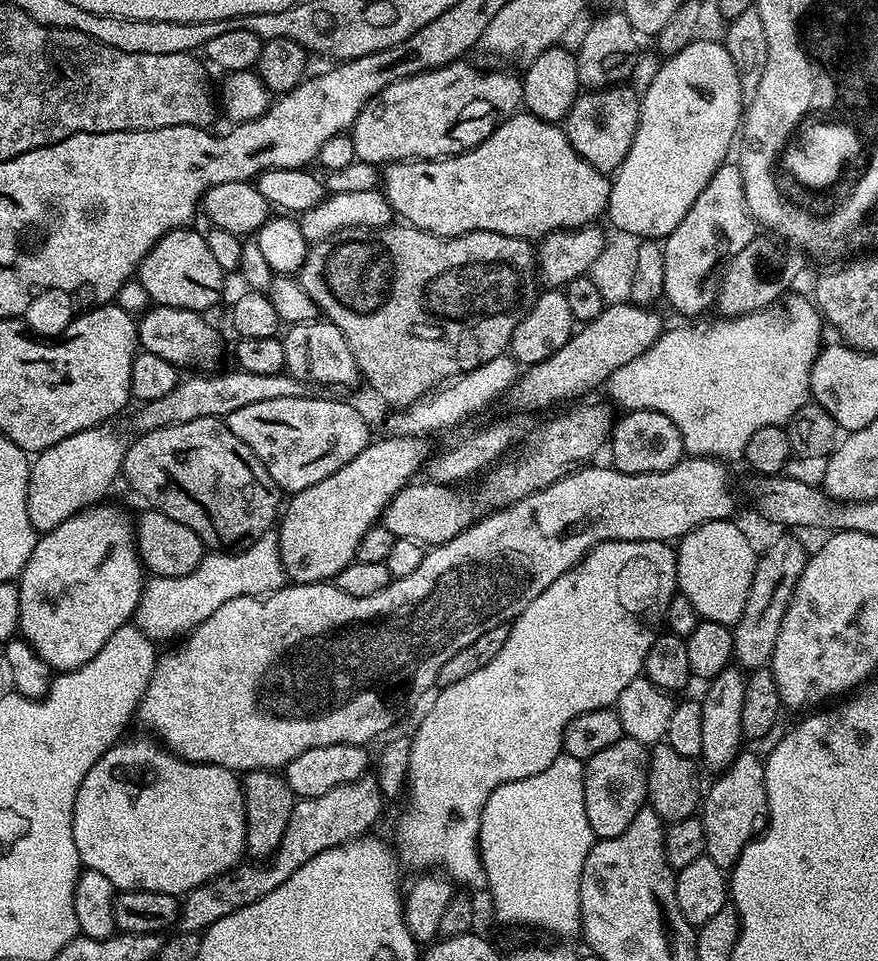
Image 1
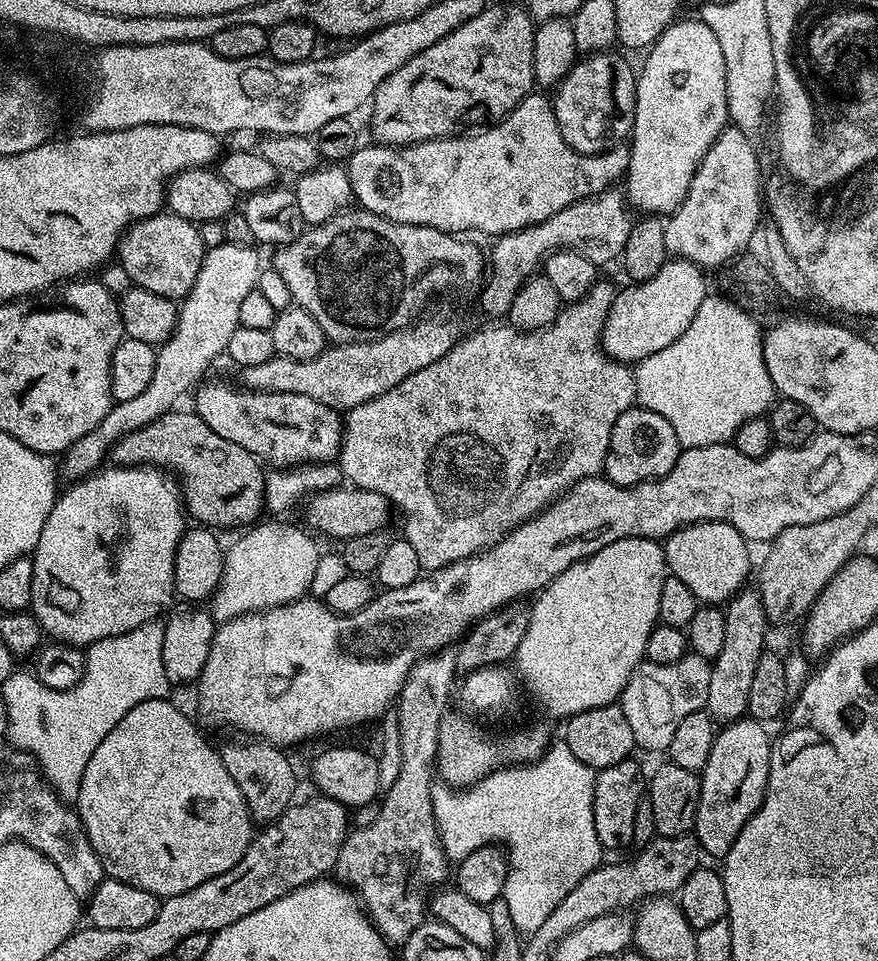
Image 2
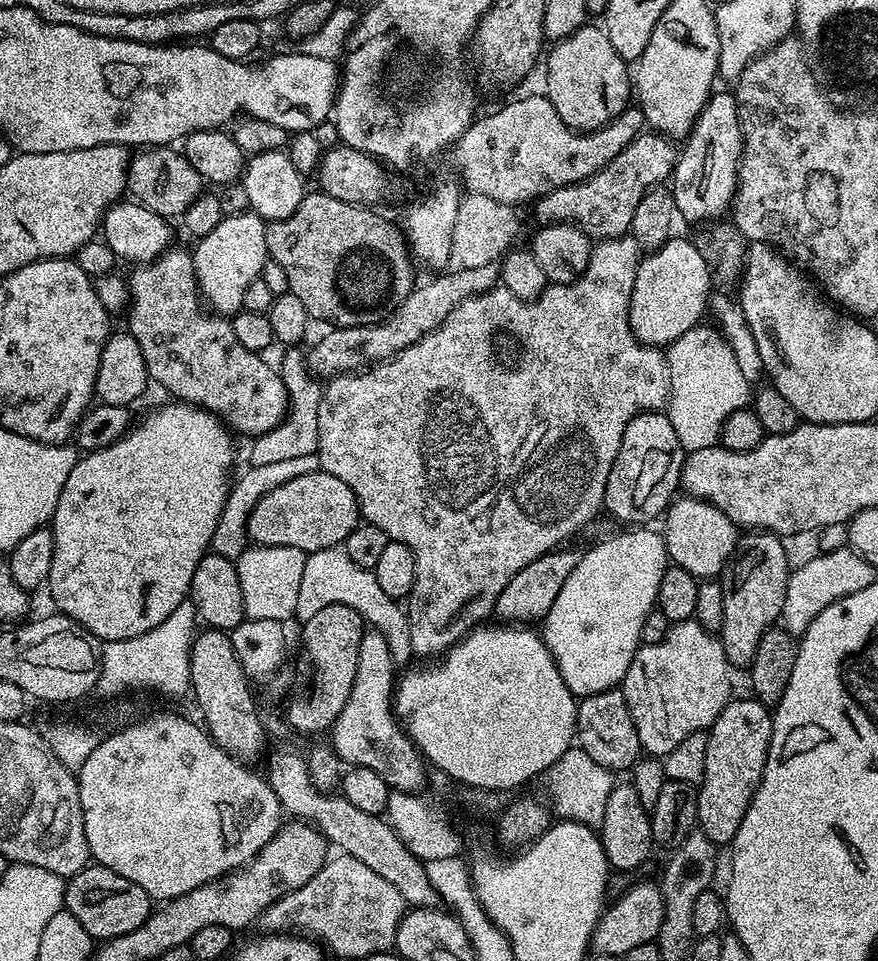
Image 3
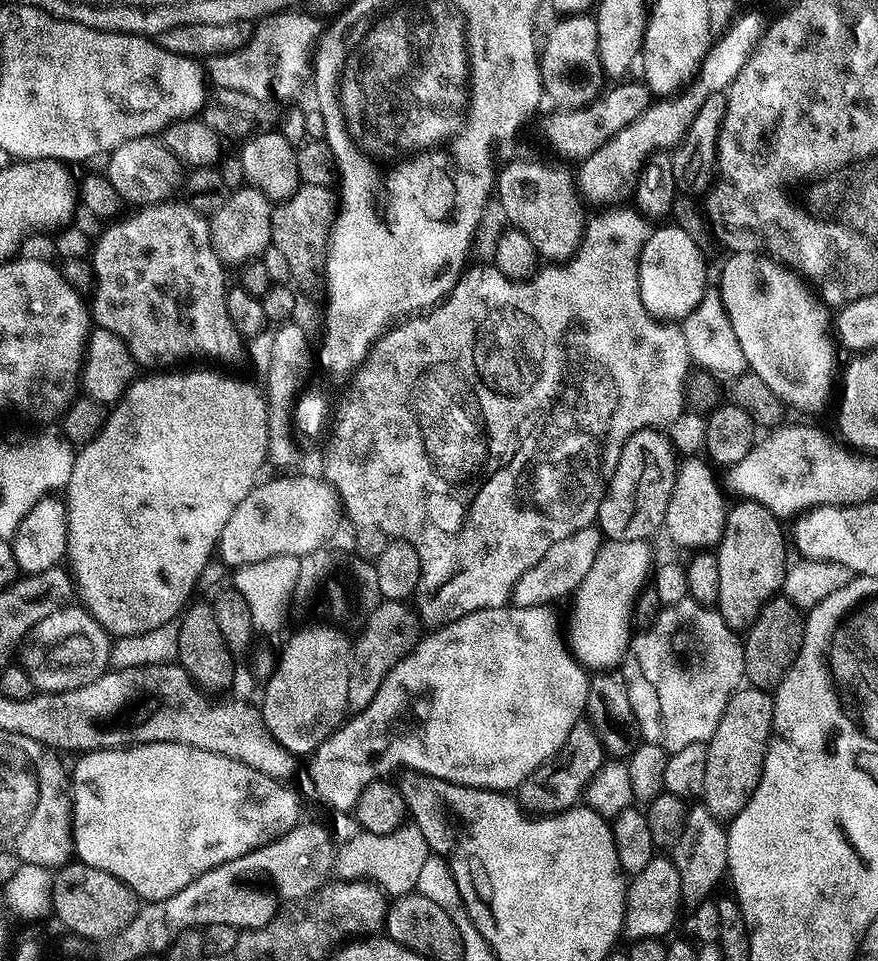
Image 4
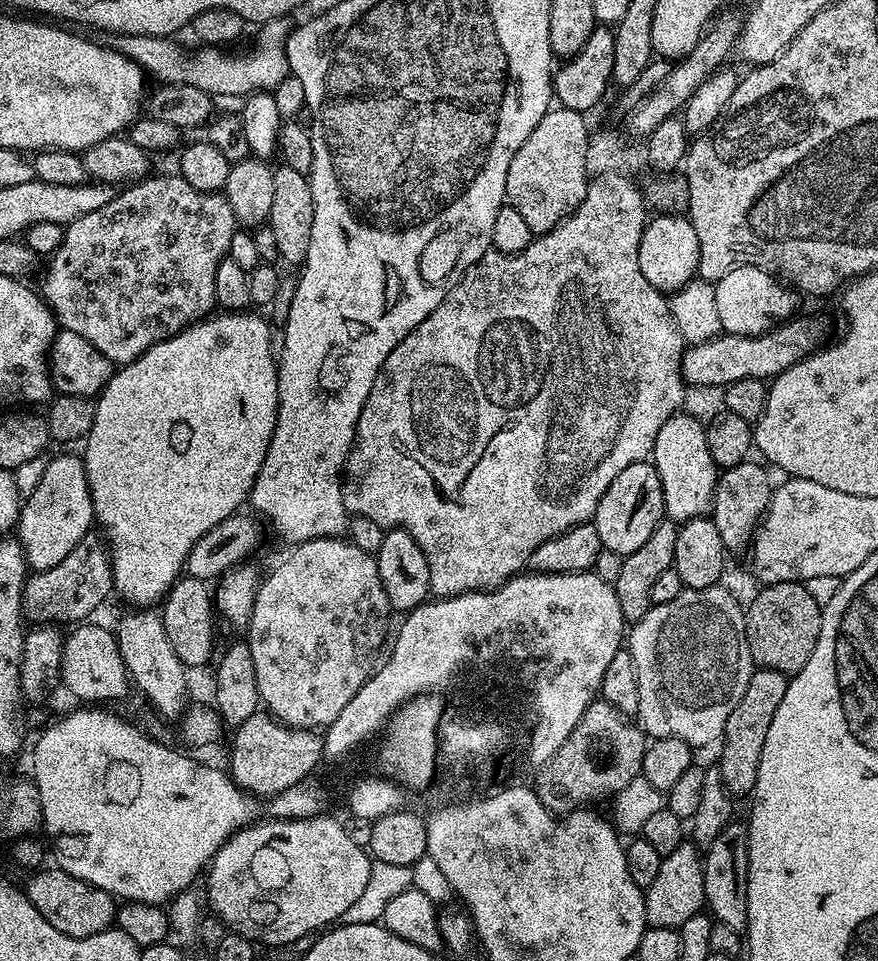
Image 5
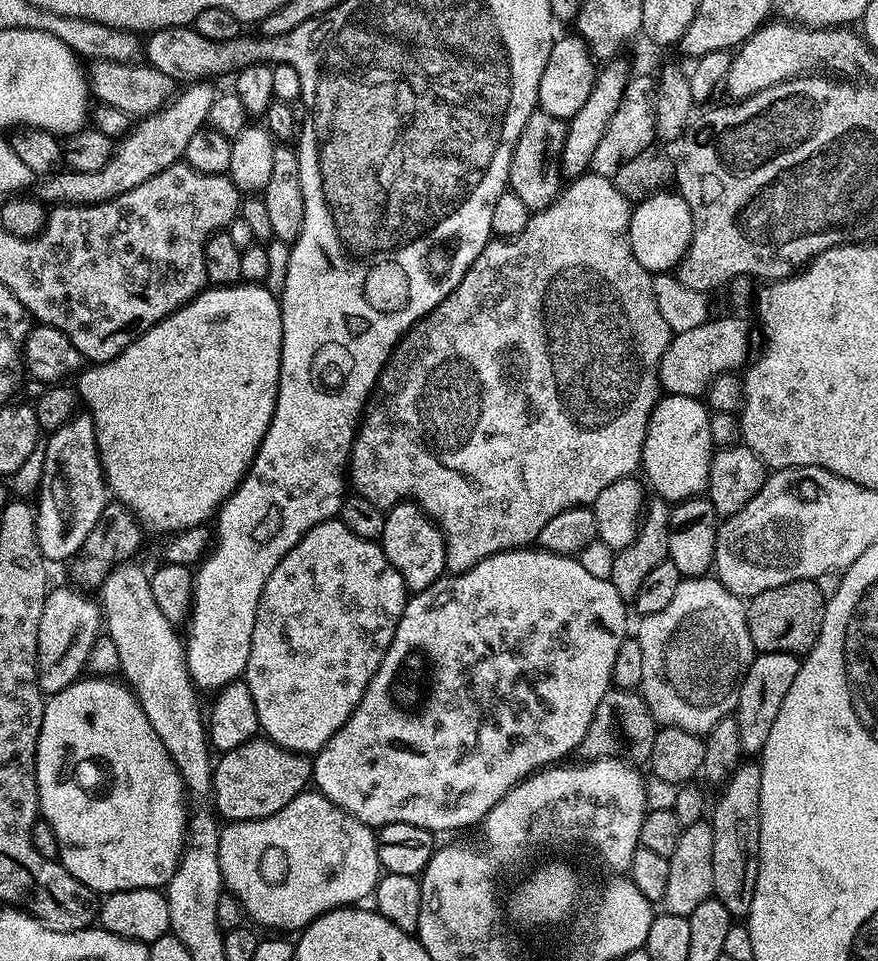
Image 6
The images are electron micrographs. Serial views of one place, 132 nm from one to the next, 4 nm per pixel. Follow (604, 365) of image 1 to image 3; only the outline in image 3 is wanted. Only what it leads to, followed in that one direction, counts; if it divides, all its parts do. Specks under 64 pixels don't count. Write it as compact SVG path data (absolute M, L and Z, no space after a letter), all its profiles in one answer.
M691 239L668 240L657 252L647 253L636 271L628 315L632 335L642 344L673 344L682 338L682 334L686 334L686 330L705 319L711 288L706 262L702 262L702 254L698 254L695 243Z

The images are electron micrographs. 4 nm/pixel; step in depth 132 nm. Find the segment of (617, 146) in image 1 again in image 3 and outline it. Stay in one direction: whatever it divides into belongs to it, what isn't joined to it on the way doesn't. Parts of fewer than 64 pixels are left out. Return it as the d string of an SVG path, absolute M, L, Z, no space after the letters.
M585 22L581 28L574 30L564 40L557 40L551 45L552 53L548 56L548 65L544 68L544 84L548 101L558 110L558 118L566 122L566 126L575 128L577 132L593 132L606 126L625 112L634 96L634 80L630 75L630 64L614 50L610 38L603 27Z

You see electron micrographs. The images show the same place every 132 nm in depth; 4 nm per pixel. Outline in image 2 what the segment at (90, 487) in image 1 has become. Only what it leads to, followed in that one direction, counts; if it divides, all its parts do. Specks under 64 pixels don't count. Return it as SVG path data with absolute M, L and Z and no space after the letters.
M225 242L217 248L209 248L202 258L202 270L194 278L194 286L183 297L178 308L176 329L172 337L159 345L154 366L154 378L138 398L129 398L121 404L113 403L112 409L102 418L102 422L90 434L78 438L63 453L61 473L67 481L84 479L97 471L109 459L112 447L123 436L154 422L162 414L173 411L184 395L191 393L209 375L208 367L219 356L223 357L230 346L234 330L240 327L238 313L246 294L257 291L262 263L257 249L252 246L238 246Z

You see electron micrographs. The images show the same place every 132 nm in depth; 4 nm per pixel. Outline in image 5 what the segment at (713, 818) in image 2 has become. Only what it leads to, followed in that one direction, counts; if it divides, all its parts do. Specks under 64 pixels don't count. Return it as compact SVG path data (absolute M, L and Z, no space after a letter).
M756 668L738 706L734 706L734 714L726 718L722 743L719 745L718 767L722 782L733 797L747 797L756 784L758 766L762 762L762 746L766 746L766 730L770 730L770 722L774 722L774 710L778 710L778 702L782 702L788 682L789 677L783 672Z

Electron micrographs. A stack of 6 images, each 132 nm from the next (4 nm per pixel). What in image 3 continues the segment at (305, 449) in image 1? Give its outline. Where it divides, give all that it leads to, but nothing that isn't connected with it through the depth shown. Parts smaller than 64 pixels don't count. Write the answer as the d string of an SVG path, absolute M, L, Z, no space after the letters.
M177 246L169 247L167 250L160 253L154 260L149 260L139 266L131 269L132 276L127 277L128 281L128 307L126 309L126 317L128 316L128 331L133 338L138 342L138 346L142 346L142 358L146 358L146 370L148 371L149 381L153 385L161 384L166 391L169 392L169 397L175 398L177 401L185 404L195 404L198 408L204 408L207 412L212 412L215 416L220 417L225 425L233 433L255 438L266 434L267 431L274 430L288 415L288 396L286 386L283 385L283 380L280 377L279 371L275 367L272 368L264 361L265 357L258 352L246 350L246 346L242 346L242 342L238 342L238 338L232 329L231 319L225 318L219 314L207 314L204 316L205 309L202 307L202 297L200 295L200 287L196 284L196 271L194 270L194 262L192 261L192 252L176 248Z

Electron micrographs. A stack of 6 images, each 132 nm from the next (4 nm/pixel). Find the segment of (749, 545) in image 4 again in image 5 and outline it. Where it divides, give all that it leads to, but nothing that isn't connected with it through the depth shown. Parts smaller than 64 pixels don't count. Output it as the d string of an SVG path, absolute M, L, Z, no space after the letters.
M752 463L730 466L723 469L716 478L710 518L714 526L718 526L718 534L722 534L722 542L729 553L736 552L739 548L747 549L751 545L752 537L772 501L774 484L773 481L768 481L769 469L763 463Z

